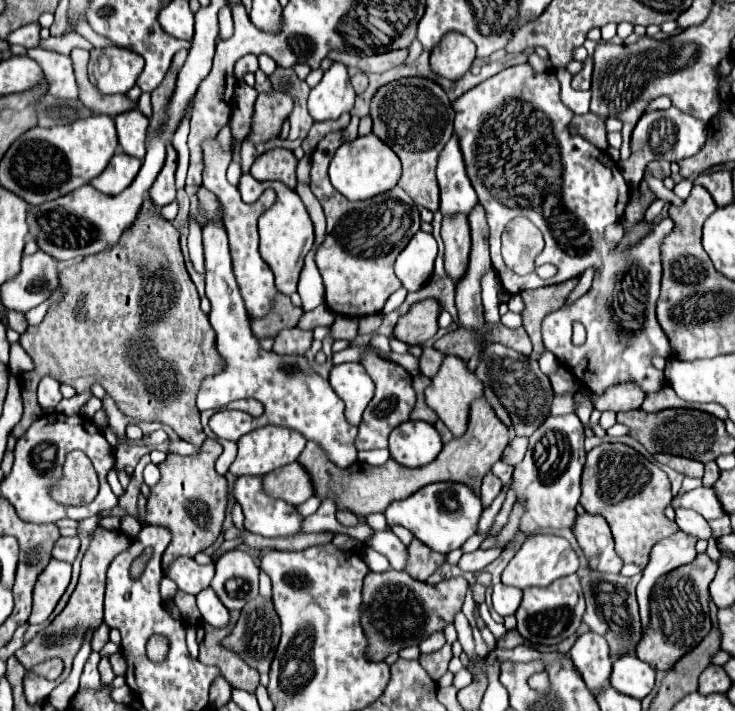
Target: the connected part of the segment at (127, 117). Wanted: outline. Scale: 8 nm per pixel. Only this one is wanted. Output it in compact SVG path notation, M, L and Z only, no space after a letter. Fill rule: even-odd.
M129 110L119 114L115 118L115 124L117 124L121 150L139 160L145 158L145 134L147 134L149 120L139 110Z

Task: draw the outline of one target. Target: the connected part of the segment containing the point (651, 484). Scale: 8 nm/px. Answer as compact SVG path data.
M615 442L601 444L587 452L579 504L589 514L599 514L607 520L615 538L615 552L623 562L633 562L643 568L649 560L651 548L659 540L679 530L677 524L667 520L663 514L663 508L669 506L671 498L673 496L667 474L653 462L647 462L647 458L635 448Z

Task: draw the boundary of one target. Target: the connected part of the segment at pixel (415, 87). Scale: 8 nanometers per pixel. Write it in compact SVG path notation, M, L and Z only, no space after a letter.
M401 78L385 84L371 100L371 118L373 134L379 136L403 162L399 186L415 200L415 204L437 212L437 160L453 134L453 110L443 88L425 78Z

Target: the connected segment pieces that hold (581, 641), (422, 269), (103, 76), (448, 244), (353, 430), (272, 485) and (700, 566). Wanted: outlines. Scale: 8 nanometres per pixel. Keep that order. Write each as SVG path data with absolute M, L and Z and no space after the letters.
M595 632L581 634L575 640L569 654L591 694L601 692L601 688L609 684L609 674L611 674L609 646L601 634Z
M419 230L405 250L397 256L395 274L407 292L417 292L431 276L437 256L437 242L431 234Z
M93 48L89 58L89 80L103 94L125 94L135 86L143 72L143 64L145 60L127 48Z
M465 214L445 216L441 226L441 238L445 244L445 272L457 282L465 272L465 262L469 260L471 232Z
M209 222L203 228L203 248L205 248L205 282L207 282L207 298L211 302L209 320L217 334L217 350L223 358L223 370L215 376L207 376L201 382L197 394L197 408L225 408L229 402L239 398L255 398L265 406L265 412L259 418L251 416L251 424L209 424L217 438L237 442L247 432L265 426L289 426L299 430L307 440L315 440L325 448L329 458L339 468L349 468L357 462L357 426L345 420L345 404L333 392L329 380L309 366L305 356L281 356L275 352L263 352L257 338L251 336L249 314L245 310L245 302L239 292L239 284L233 274L231 254L227 232L223 224Z
M299 462L285 464L285 468L269 472L269 476L263 476L263 484L265 490L271 492L271 496L279 496L281 500L295 506L315 496L315 484L311 480L311 474L305 468L301 468Z
M697 554L691 564L661 576L651 592L651 624L635 654L655 670L669 670L685 652L695 648L711 630L709 582L717 572L717 562L707 554Z

